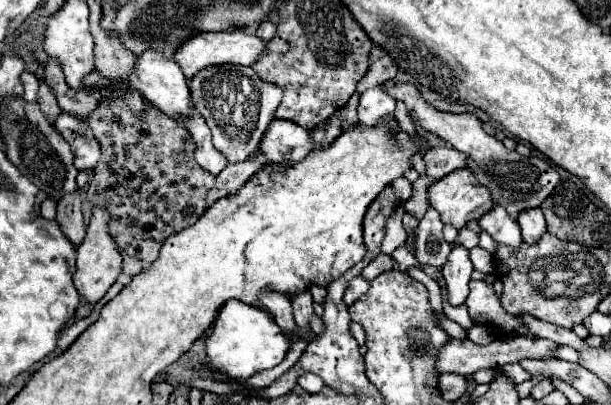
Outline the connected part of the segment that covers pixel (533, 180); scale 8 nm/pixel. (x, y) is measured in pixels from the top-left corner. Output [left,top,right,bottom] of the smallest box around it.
[383,80,561,220]

